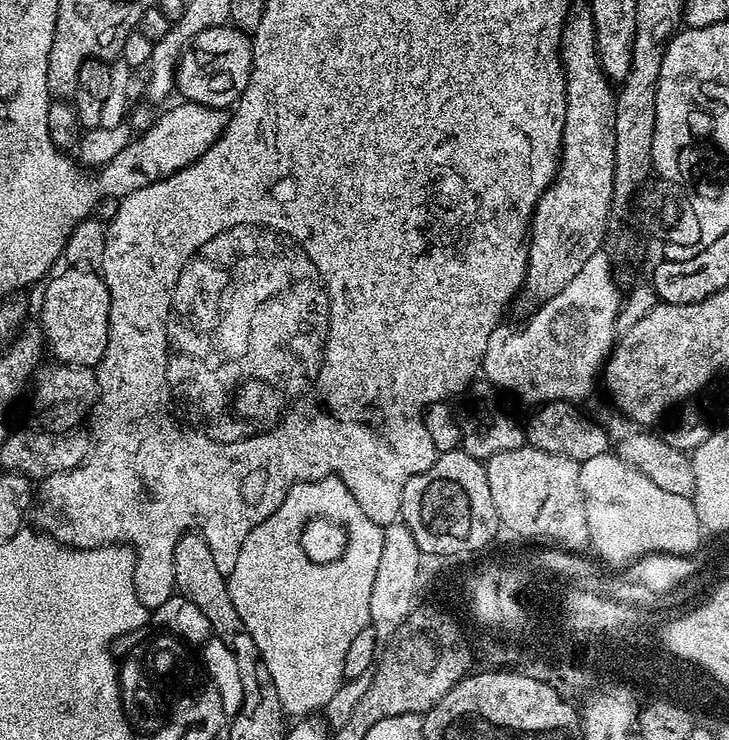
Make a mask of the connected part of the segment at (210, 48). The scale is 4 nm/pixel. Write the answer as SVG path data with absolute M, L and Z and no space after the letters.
M225 26L202 30L188 43L188 49L180 55L180 61L176 67L175 91L181 92L183 99L190 104L201 104L207 108L231 109L246 90L248 79L252 73L252 42L247 32L241 32L239 28Z

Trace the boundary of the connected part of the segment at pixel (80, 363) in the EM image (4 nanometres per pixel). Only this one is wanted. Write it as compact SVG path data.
M69 267L63 271L57 271L43 285L44 297L40 300L38 327L44 333L47 351L51 355L53 352L59 363L71 364L73 368L95 369L108 341L110 290L106 290L106 282L99 271L87 272Z

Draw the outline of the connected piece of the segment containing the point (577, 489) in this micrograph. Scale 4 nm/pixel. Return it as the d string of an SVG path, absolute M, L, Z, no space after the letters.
M527 446L518 450L502 450L502 454L491 456L484 464L486 483L490 485L490 498L494 498L494 510L501 525L505 529L509 528L514 535L530 540L526 542L543 542L569 554L583 553L583 548L587 549L589 542L586 502L580 485L580 465L581 461Z

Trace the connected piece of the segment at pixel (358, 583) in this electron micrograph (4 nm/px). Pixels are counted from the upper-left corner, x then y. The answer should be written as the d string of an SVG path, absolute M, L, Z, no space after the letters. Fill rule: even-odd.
M335 474L321 480L307 480L289 488L286 498L282 498L282 504L278 506L278 510L274 510L274 514L270 514L270 518L266 518L258 526L254 526L250 530L250 534L246 534L246 538L242 542L242 550L238 550L238 562L231 574L226 577L230 598L238 610L238 618L242 618L250 638L254 638L254 646L258 646L258 654L274 682L278 702L289 717L301 718L319 713L324 705L330 702L330 698L334 698L340 685L345 683L346 649L350 647L350 642L354 642L358 630L369 627L370 590L374 590L374 574L378 571L378 558L382 558L383 537L383 527L370 522L370 518L366 518L362 506L358 506L358 498L354 498L354 494L350 494L350 490L346 490L346 486Z

